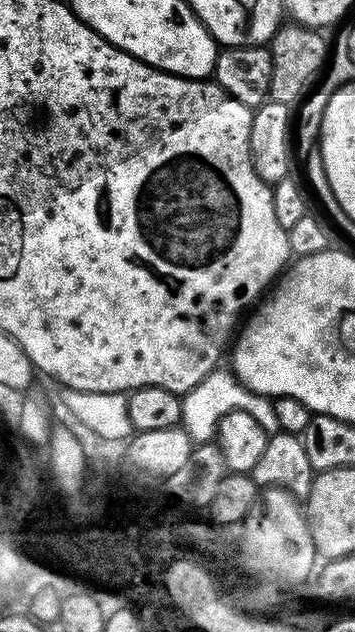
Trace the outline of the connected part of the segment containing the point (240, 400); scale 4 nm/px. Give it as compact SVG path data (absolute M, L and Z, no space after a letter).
M218 367L208 373L195 388L182 396L180 402L181 428L186 432L192 444L208 444L216 436L218 419L233 407L247 411L249 415L254 416L269 436L281 431L272 400L260 393L251 392L228 368Z

